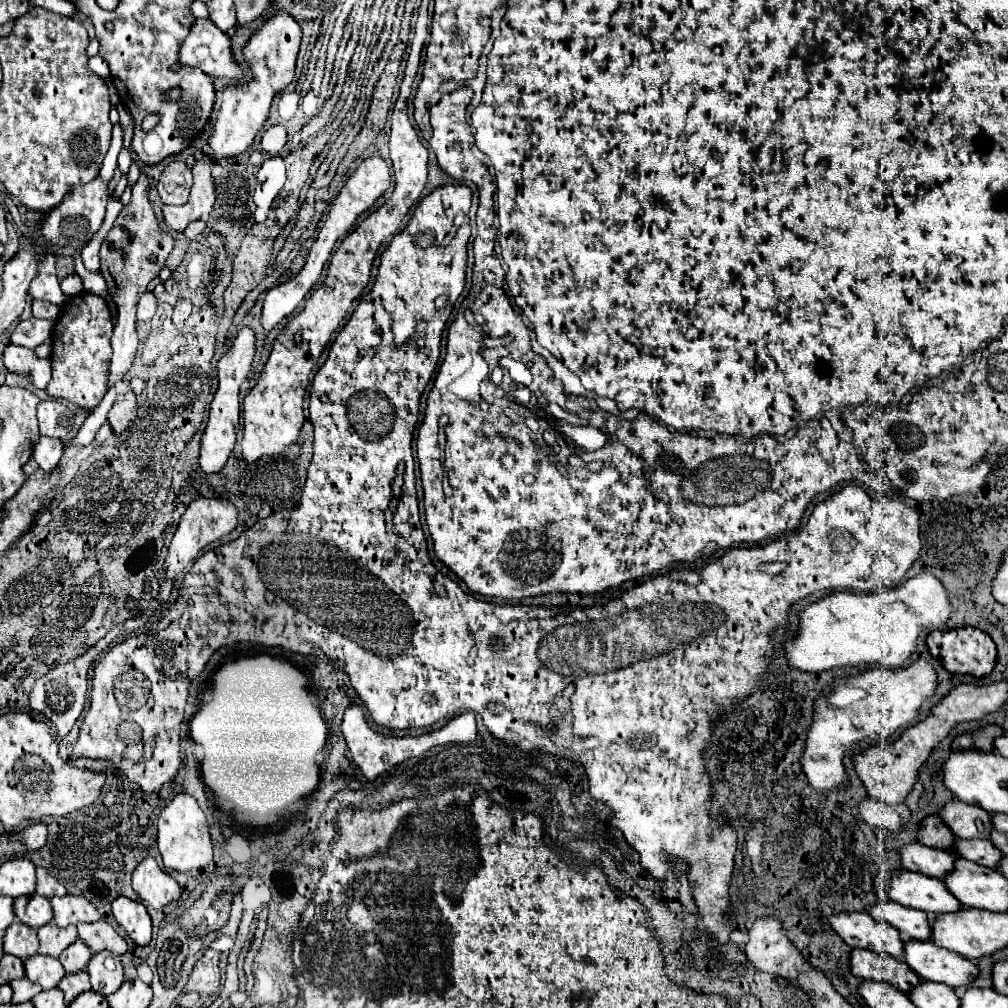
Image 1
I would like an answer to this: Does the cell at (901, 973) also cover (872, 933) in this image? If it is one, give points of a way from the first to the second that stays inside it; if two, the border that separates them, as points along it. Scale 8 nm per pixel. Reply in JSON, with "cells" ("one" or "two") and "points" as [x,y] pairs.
{"cells":"two","points":[[851,949],[863,948],[868,950],[875,950],[877,951],[877,953],[891,954],[894,958],[897,959],[902,958]]}

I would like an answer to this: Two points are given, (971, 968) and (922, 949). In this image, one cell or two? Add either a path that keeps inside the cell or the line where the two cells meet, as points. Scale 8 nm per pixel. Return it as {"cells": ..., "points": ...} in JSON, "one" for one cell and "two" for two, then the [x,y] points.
{"cells":"one","points":[[947,957]]}

